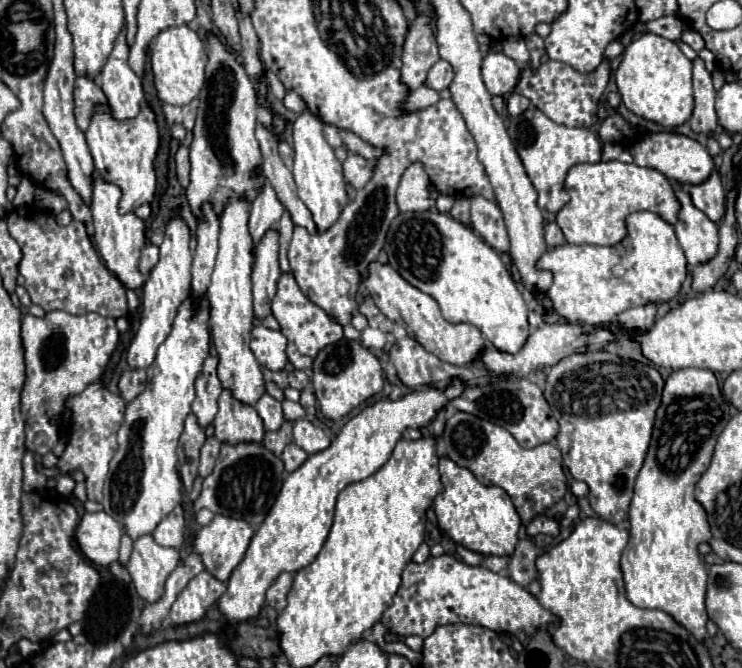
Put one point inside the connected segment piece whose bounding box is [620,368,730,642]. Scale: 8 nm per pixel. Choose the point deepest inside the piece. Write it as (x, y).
(662, 569)

